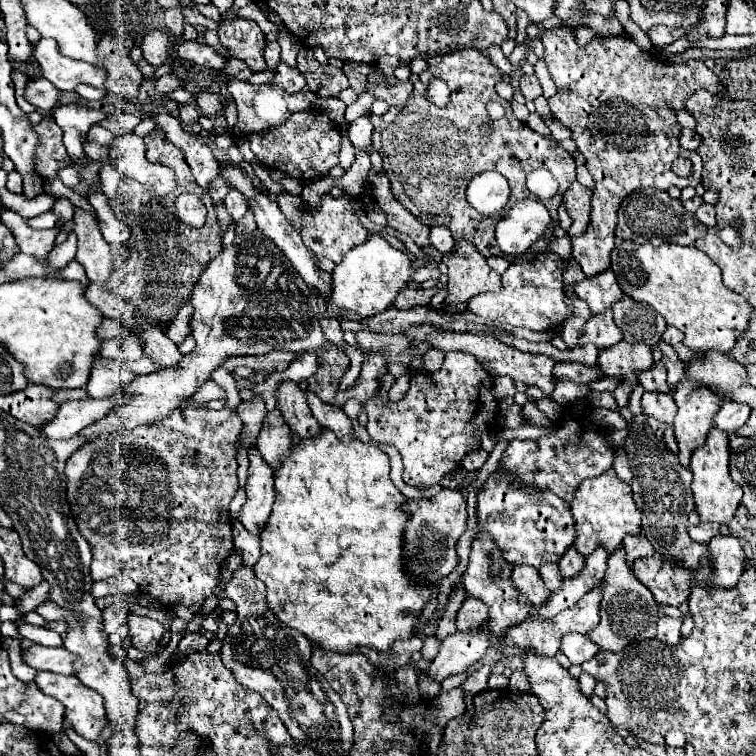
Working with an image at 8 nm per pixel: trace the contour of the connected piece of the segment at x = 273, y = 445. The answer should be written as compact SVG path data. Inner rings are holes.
M277 408L265 414L265 424L257 434L257 450L263 454L271 468L277 468L279 458L287 456L291 450L291 430Z

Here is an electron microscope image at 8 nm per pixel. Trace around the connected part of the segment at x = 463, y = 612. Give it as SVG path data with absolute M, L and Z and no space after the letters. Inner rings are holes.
M465 594L465 602L457 610L457 630L463 632L479 628L483 622L487 622L487 618L489 618L489 608L481 604L481 600L469 598L469 594Z

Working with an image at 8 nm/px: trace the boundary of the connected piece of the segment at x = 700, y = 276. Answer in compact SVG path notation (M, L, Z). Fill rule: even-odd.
M617 242L611 252L611 270L617 274L621 290L633 300L649 304L653 310L657 310L657 314L665 318L669 326L679 328L685 334L683 344L695 354L705 354L709 350L729 352L737 344L737 338L741 338L741 334L747 330L753 306L743 296L735 294L723 284L721 268L695 246L679 246L679 244L637 246L633 242Z

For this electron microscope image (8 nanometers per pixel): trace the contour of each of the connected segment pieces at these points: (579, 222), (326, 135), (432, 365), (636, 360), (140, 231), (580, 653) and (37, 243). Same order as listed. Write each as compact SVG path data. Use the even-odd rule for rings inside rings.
M573 182L565 190L565 194L563 194L563 206L565 206L565 210L569 212L569 216L573 220L573 224L567 230L569 236L583 234L585 226L589 224L589 212L591 212L589 202L591 202L591 196L593 194L585 186L581 186L579 182Z
M315 108L305 112L295 112L287 122L273 128L265 136L250 134L248 140L259 162L275 170L285 170L301 182L311 182L317 176L325 176L327 170L337 164L337 154L341 148L339 126L333 120L329 120L323 114L323 110Z
M435 348L427 350L427 352L423 354L423 366L425 366L425 370L427 370L427 372L437 372L437 370L441 368L443 358L445 358L445 352L435 350Z
M621 340L617 346L609 346L599 352L597 364L607 376L625 376L637 370L647 370L653 364L651 348L645 344L629 344Z
M155 130L149 136L145 136L145 144L147 144L149 162L159 162L175 170L177 190L167 196L153 196L151 192L141 192L141 194L125 194L119 198L109 198L113 212L121 220L125 220L125 224L131 228L131 238L127 240L127 250L129 250L127 260L115 260L113 272L105 288L113 296L127 300L131 306L135 306L139 316L143 316L149 324L161 326L169 324L175 318L175 314L185 306L185 302L191 298L193 286L201 276L201 270L205 270L209 258L213 258L221 250L223 228L217 220L217 212L213 208L209 194L201 190L197 182L193 182L193 174L181 150L177 150L161 130ZM183 192L197 194L207 208L207 222L199 230L183 224L177 218L175 198Z
M567 634L563 636L561 652L569 658L571 664L583 664L589 658L593 658L599 652L599 648L583 634Z
M5 210L1 214L1 220L13 230L21 252L25 252L29 256L45 258L51 252L51 248L55 246L55 236L59 234L59 226L55 226L51 230L31 230L27 220L21 218L13 210Z

